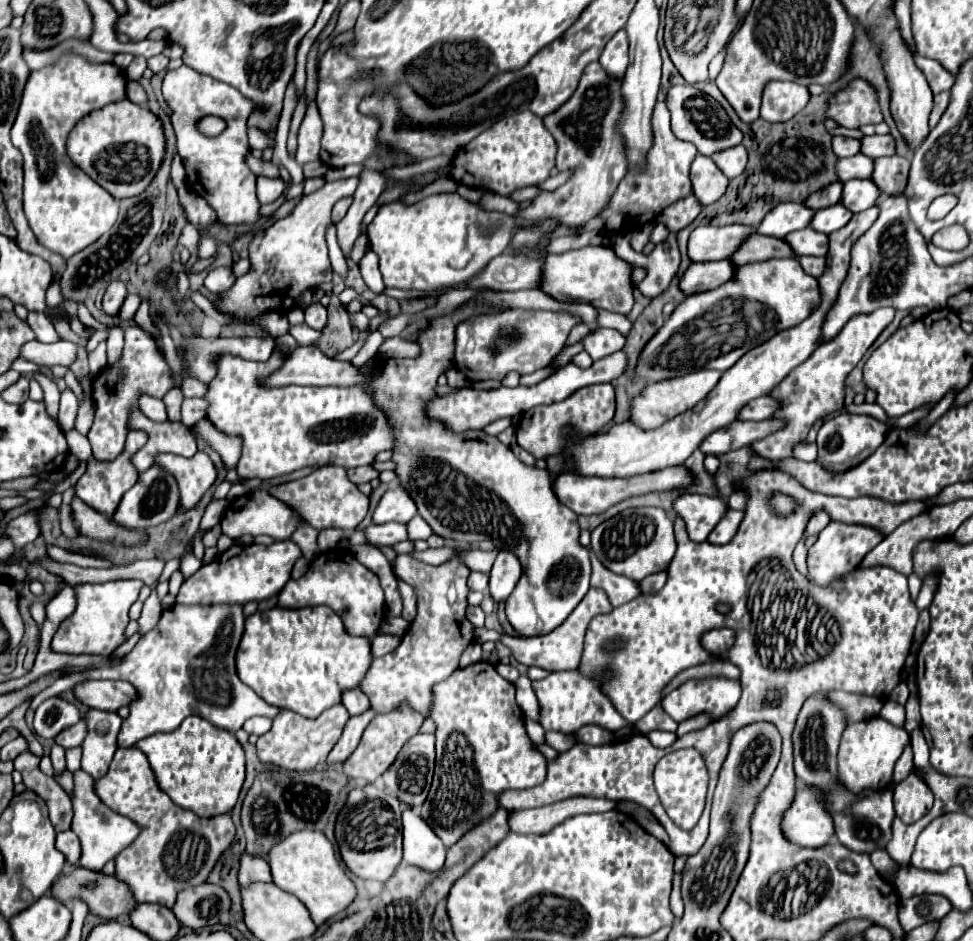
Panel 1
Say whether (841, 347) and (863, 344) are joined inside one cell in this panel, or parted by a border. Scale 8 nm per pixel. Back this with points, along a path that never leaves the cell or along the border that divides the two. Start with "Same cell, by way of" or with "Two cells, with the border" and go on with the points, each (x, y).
Same cell, by way of (852, 341)

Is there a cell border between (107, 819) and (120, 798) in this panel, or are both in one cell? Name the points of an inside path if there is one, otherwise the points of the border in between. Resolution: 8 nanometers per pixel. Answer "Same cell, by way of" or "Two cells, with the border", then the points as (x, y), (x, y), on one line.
Two cells, with the border (95, 787), (97, 795), (106, 806), (109, 806), (116, 812), (122, 812), (124, 816), (127, 816), (137, 824)

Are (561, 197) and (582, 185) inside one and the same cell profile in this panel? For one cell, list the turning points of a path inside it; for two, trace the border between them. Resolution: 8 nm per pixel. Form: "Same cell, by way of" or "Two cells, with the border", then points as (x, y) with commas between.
Same cell, by way of (566, 189)

